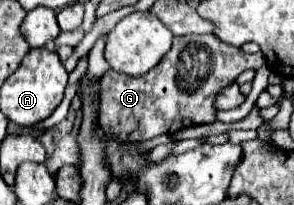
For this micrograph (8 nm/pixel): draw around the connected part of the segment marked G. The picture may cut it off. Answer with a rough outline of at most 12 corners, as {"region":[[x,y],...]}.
{"region":[[173,37],[149,73],[101,77],[101,131],[141,143],[213,123],[265,57]]}

